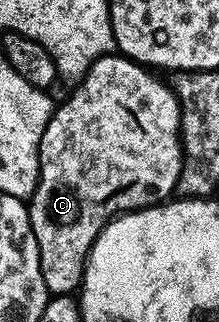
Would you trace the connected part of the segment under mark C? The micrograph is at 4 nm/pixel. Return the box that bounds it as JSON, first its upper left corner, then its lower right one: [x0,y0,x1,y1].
[28,53,185,296]

